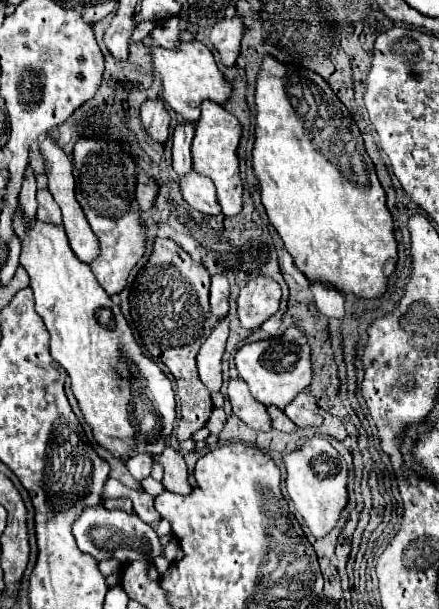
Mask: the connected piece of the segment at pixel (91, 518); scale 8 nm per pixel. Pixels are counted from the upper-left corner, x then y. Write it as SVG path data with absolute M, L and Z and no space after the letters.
M104 506L84 510L82 516L74 522L72 532L78 548L98 560L118 558L122 564L130 564L134 560L154 560L164 554L164 546L160 544L158 534L138 516L126 514L122 510L106 510Z

